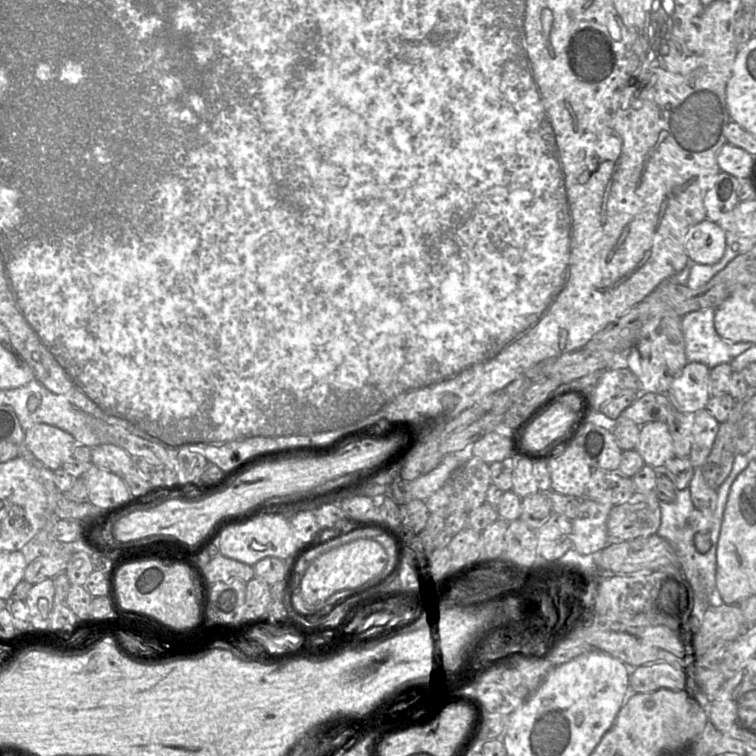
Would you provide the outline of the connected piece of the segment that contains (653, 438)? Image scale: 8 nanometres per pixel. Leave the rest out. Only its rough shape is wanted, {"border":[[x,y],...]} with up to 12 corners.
{"border":[[667,424],[641,425],[636,450],[662,469],[676,456]]}

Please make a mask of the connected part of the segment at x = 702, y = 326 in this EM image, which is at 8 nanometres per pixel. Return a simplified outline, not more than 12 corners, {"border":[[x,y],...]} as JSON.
{"border":[[715,308],[682,317],[687,362],[709,369],[730,362],[750,342],[722,339]]}

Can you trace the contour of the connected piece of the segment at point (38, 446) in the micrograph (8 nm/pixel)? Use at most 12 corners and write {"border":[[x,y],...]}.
{"border":[[49,424],[26,430],[33,456],[60,469],[78,444]]}

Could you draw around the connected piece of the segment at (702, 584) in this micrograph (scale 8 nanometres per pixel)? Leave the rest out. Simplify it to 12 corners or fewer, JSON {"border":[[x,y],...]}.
{"border":[[736,454],[708,519],[689,488],[659,503],[657,535],[694,592],[691,616],[717,601],[716,551],[731,486],[751,455]]}

